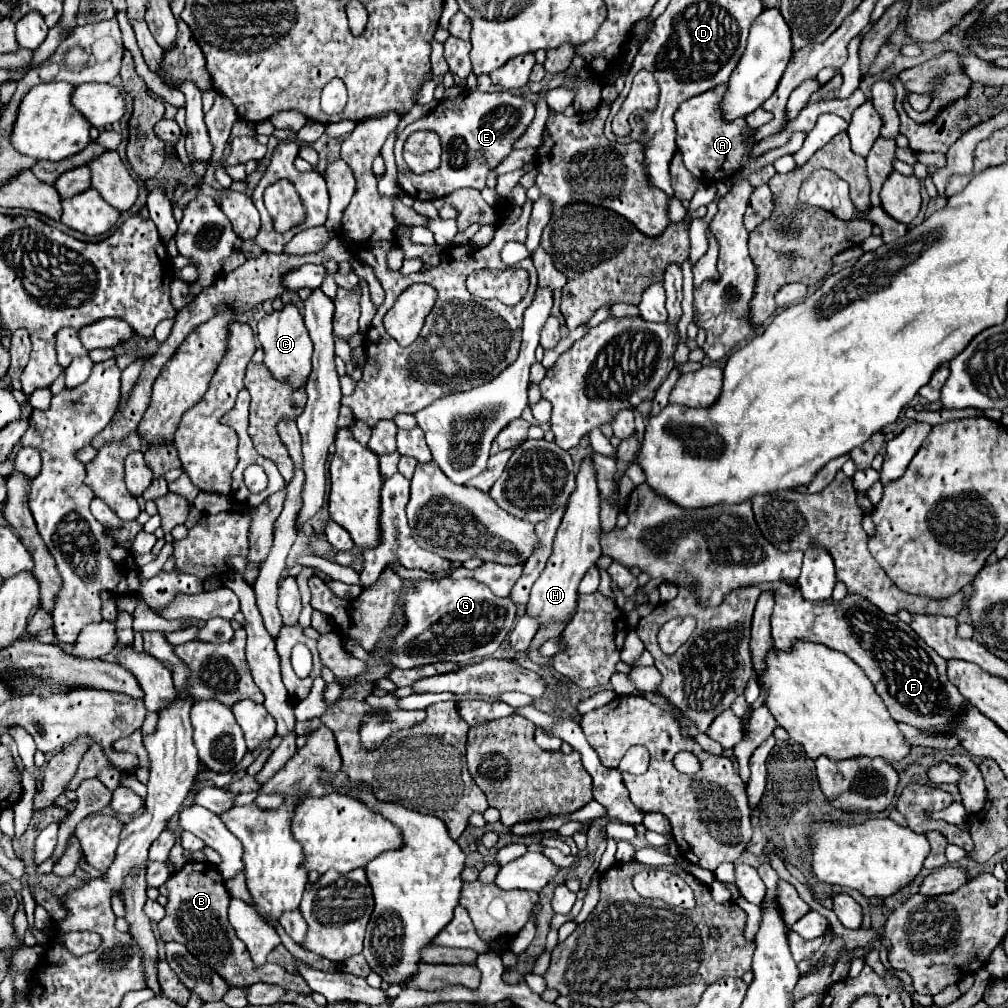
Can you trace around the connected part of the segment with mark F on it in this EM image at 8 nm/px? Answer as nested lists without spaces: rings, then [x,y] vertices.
[[[780,583],[776,587],[776,603],[772,611],[772,639],[776,649],[790,649],[792,641],[808,639],[814,643],[822,643],[834,651],[846,653],[872,681],[892,719],[908,723],[916,729],[944,731],[952,717],[966,703],[960,691],[946,677],[946,661],[936,655],[934,649],[928,649],[928,645],[912,631],[912,627],[908,631],[908,625],[900,623],[896,615],[884,615],[880,609],[876,609],[876,605],[872,605],[866,597],[860,597],[858,593],[848,593],[842,601],[808,601],[802,597],[798,587]]]

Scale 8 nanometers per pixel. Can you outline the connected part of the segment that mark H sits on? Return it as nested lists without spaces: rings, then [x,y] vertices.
[[[588,455],[580,463],[580,471],[576,477],[576,489],[568,497],[568,505],[562,517],[562,523],[556,531],[554,537],[554,547],[552,555],[534,583],[530,591],[530,601],[528,601],[528,613],[540,619],[540,623],[552,621],[552,619],[566,619],[576,613],[576,601],[578,601],[578,585],[586,571],[596,565],[598,557],[602,555],[600,549],[600,489],[596,483],[596,469],[594,461]]]

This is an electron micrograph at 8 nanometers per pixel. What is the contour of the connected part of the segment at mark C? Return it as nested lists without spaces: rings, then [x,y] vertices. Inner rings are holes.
[[[284,305],[280,311],[268,313],[258,323],[258,341],[264,349],[264,363],[272,371],[272,375],[280,381],[288,379],[292,387],[300,387],[306,383],[312,371],[312,339],[308,337],[308,329],[304,325],[304,317],[300,315],[296,305]]]

